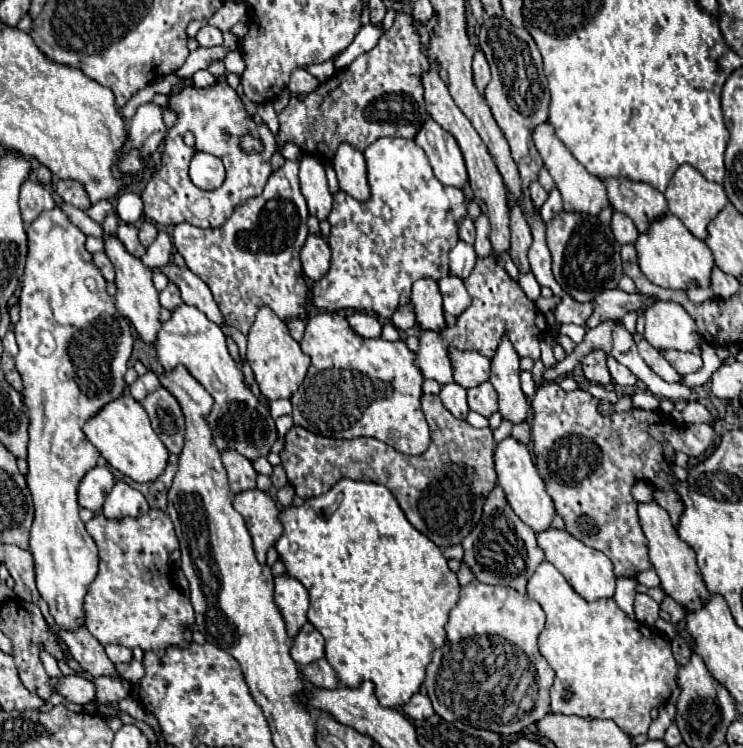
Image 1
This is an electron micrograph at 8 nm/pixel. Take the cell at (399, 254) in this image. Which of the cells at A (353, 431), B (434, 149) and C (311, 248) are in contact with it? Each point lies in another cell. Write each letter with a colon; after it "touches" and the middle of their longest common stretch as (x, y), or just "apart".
A: touches (335, 311)
B: touches (432, 169)
C: touches (330, 261)

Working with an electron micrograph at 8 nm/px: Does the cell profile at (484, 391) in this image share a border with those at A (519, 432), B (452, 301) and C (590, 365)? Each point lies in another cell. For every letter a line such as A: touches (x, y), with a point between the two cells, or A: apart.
A: apart
B: apart
C: apart

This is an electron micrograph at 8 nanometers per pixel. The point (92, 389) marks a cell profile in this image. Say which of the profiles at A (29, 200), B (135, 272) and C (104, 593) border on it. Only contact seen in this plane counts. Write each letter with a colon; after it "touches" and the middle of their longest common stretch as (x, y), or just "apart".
A: touches (40, 213)
B: touches (122, 315)
C: touches (97, 572)

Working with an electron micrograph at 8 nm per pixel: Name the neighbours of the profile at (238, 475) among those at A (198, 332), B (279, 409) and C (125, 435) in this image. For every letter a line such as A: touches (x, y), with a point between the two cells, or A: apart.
A: touches (237, 453)
B: apart
C: apart

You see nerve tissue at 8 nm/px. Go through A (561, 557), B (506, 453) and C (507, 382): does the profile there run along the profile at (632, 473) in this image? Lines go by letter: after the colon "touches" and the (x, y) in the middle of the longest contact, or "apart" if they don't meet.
A: touches (593, 548)
B: touches (542, 480)
C: touches (530, 409)

